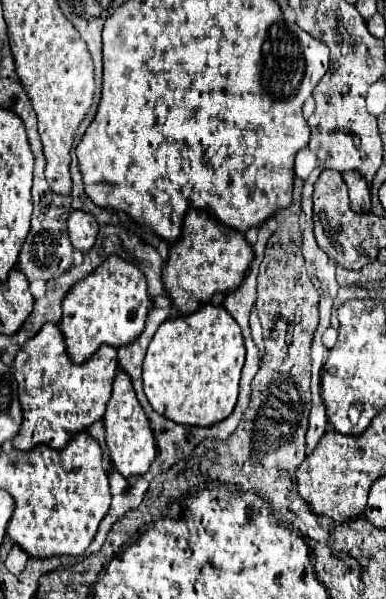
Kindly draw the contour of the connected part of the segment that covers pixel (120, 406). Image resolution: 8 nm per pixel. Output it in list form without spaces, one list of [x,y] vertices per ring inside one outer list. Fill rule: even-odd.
[[[120,371],[114,379],[112,397],[104,413],[104,427],[106,427],[106,443],[110,447],[110,461],[114,469],[124,477],[144,475],[156,457],[156,439],[150,429],[148,417],[136,399],[130,375],[124,371]]]

